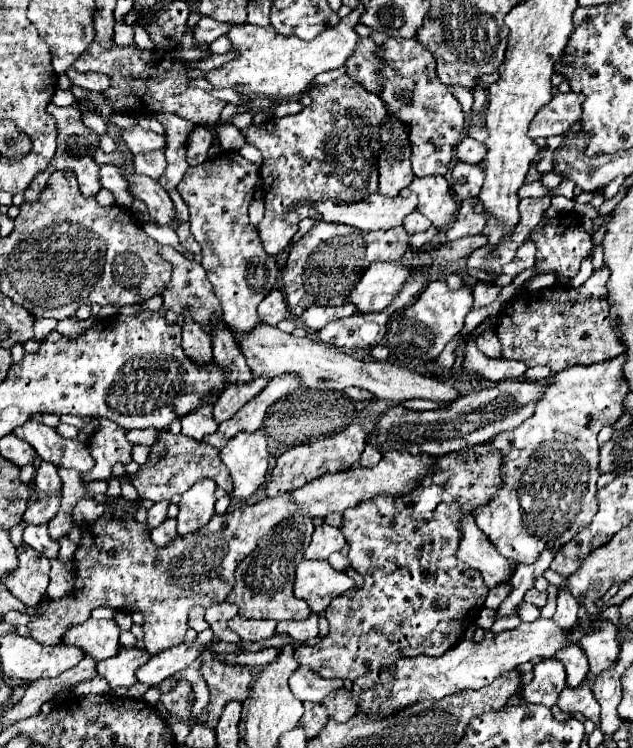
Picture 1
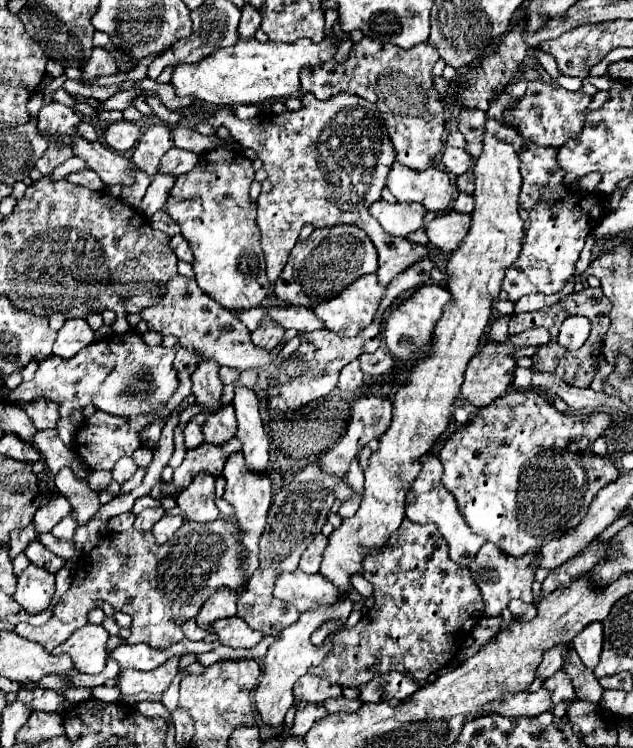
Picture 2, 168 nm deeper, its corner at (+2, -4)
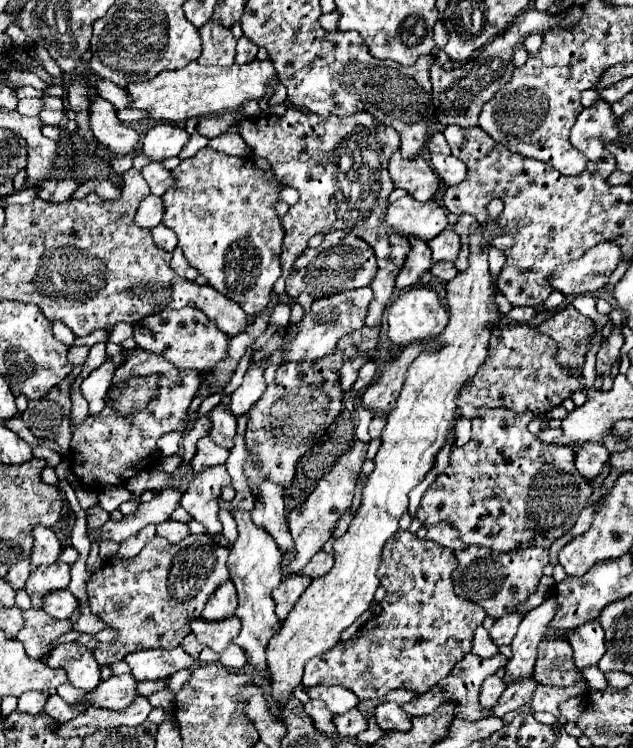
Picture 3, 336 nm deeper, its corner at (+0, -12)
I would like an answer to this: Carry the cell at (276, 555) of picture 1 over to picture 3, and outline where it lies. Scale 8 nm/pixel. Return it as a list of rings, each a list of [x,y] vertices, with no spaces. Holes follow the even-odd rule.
[[[355,440],[351,444],[351,448],[339,458],[339,462],[317,482],[317,488],[309,494],[309,498],[299,508],[289,512],[289,518],[287,518],[289,532],[291,532],[291,536],[295,540],[295,548],[297,548],[295,558],[291,560],[291,570],[299,572],[313,558],[313,554],[323,550],[323,544],[331,538],[331,530],[333,530],[335,522],[351,506],[355,484],[359,480],[361,466],[365,462],[365,454],[367,454],[367,444],[361,440]]]

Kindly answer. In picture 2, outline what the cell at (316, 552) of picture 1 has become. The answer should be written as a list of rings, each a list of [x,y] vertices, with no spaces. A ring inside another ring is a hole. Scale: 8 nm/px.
[[[319,532],[319,534],[315,536],[315,540],[311,542],[311,546],[303,552],[301,562],[299,562],[299,568],[301,568],[303,572],[307,572],[307,574],[317,574],[327,544],[329,544],[329,538]]]

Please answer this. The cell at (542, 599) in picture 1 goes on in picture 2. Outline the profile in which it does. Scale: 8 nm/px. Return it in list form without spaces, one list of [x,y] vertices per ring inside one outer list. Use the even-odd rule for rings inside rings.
[[[511,600],[509,610],[511,610],[513,616],[525,616],[525,620],[531,620],[535,616],[535,612],[537,612],[537,606],[535,606],[535,602],[527,604],[523,600]]]

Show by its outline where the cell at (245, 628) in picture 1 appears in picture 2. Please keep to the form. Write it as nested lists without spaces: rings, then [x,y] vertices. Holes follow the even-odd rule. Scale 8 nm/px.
[[[239,616],[217,620],[213,626],[217,630],[219,640],[231,648],[253,648],[263,640],[263,634],[259,630],[249,628],[249,624],[245,624],[245,620],[241,620]]]

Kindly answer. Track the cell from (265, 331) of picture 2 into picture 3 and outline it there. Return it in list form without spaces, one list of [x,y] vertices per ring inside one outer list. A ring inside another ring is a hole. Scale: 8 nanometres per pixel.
[[[253,362],[245,374],[245,380],[243,384],[231,394],[231,404],[229,404],[229,410],[233,416],[241,416],[245,414],[259,398],[261,394],[265,392],[267,384],[263,380],[263,362]]]

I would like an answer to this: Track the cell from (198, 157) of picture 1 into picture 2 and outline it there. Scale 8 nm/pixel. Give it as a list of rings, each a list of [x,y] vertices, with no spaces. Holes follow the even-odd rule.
[[[173,146],[165,154],[165,160],[161,162],[161,172],[169,172],[169,174],[179,176],[179,174],[185,174],[185,172],[193,170],[197,164],[199,164],[199,154]]]

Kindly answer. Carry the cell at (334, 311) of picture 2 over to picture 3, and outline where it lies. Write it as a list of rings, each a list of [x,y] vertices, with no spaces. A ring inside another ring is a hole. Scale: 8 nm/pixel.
[[[359,288],[359,290],[347,290],[333,296],[317,298],[311,304],[311,312],[303,314],[303,320],[297,326],[297,336],[291,342],[285,342],[285,336],[291,330],[291,324],[287,328],[277,328],[277,332],[267,342],[267,356],[259,354],[259,362],[267,360],[271,364],[285,364],[285,362],[303,362],[303,360],[319,360],[331,352],[335,352],[335,344],[341,336],[347,332],[353,332],[355,328],[363,326],[367,306],[373,300],[373,290]]]

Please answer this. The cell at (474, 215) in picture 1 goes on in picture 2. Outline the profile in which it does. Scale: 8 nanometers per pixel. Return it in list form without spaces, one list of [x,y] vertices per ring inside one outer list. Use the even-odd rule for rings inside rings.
[[[451,210],[447,214],[437,216],[433,222],[429,222],[425,232],[435,248],[443,252],[453,252],[455,248],[459,248],[469,228],[471,228],[471,216]]]

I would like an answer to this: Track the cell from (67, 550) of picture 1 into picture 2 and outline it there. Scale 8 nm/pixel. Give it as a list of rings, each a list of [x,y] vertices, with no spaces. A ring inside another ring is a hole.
[[[69,514],[69,516],[65,516],[65,520],[61,520],[61,522],[51,530],[51,534],[53,534],[55,538],[61,538],[61,540],[73,540],[75,528],[77,528],[77,524],[75,524],[73,516]]]

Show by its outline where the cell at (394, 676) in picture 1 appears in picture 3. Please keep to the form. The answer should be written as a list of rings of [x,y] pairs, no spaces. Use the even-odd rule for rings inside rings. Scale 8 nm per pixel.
[[[383,702],[375,709],[375,720],[381,730],[399,730],[399,732],[409,732],[411,728],[411,718],[407,712],[396,702]]]

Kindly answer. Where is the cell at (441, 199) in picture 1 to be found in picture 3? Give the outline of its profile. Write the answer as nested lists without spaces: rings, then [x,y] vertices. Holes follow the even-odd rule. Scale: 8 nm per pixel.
[[[401,152],[391,154],[389,174],[397,188],[407,190],[419,202],[431,200],[439,190],[439,176],[435,176],[433,168],[423,156],[403,158]]]

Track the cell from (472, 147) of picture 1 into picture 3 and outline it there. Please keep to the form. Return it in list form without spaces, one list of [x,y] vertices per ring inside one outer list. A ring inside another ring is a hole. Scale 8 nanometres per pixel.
[[[431,154],[431,164],[445,188],[459,184],[463,176],[467,174],[467,168],[463,168],[461,160],[455,160],[455,156],[443,156],[443,154]]]

